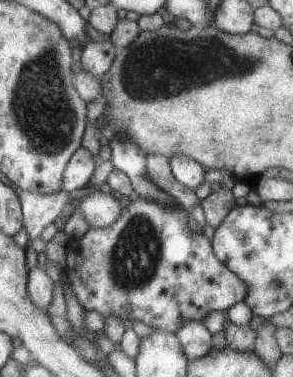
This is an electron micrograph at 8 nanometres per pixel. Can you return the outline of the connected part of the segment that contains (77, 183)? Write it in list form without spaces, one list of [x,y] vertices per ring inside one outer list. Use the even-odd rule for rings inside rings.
[[[81,147],[69,159],[63,173],[63,191],[86,187],[94,174],[97,163],[87,148]]]

